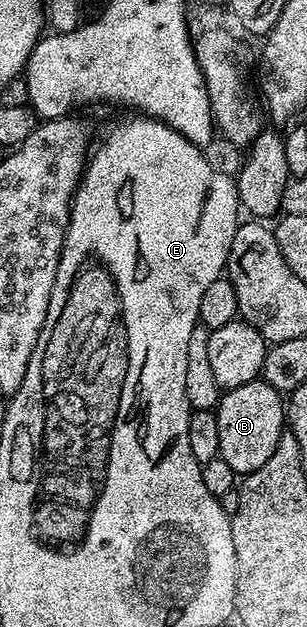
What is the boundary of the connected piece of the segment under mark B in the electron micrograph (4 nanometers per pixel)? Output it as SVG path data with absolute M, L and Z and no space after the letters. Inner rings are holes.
M262 380L241 384L220 397L217 424L221 428L219 457L235 470L236 475L251 474L273 456L273 448L277 448L277 440L285 432L284 395Z

